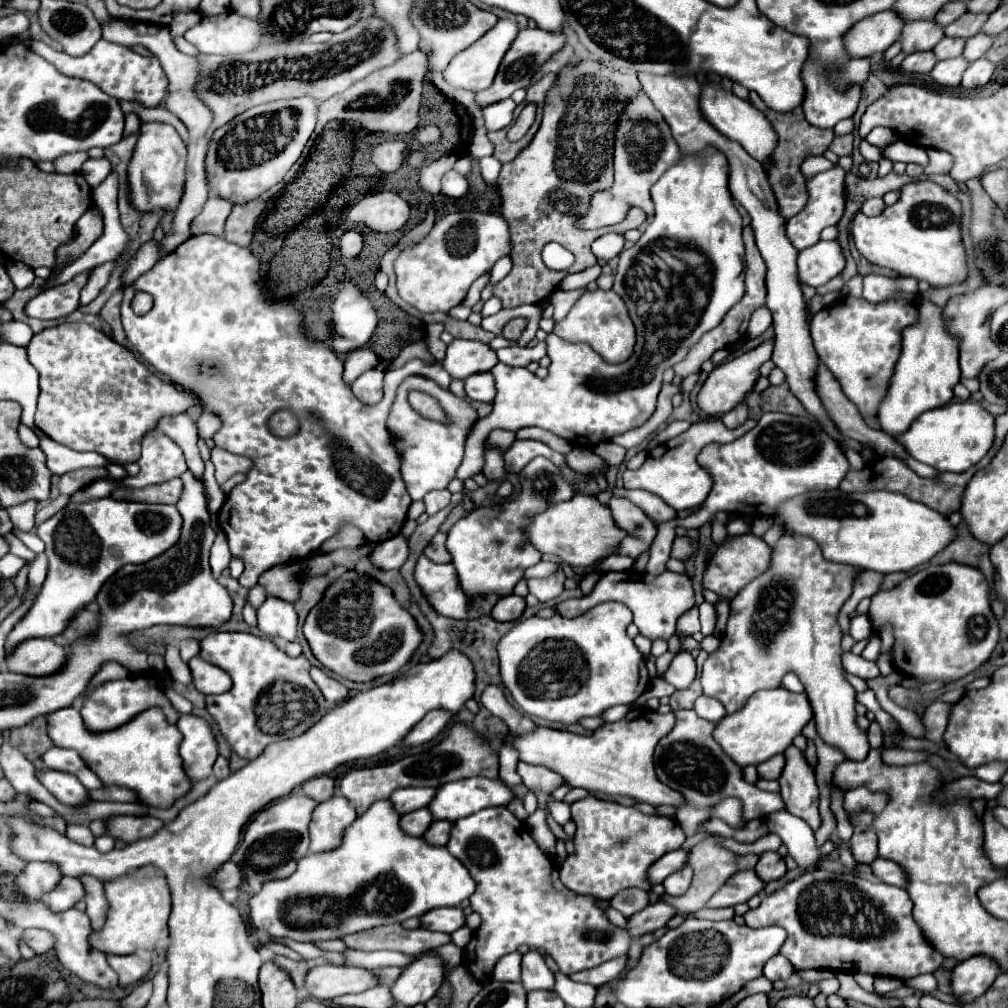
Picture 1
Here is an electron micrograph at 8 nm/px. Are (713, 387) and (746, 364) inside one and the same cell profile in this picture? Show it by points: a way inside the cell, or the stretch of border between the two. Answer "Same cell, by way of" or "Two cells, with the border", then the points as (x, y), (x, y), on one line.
Same cell, by way of (714, 389)

